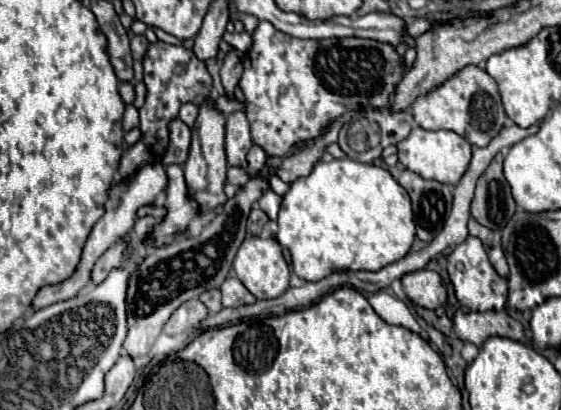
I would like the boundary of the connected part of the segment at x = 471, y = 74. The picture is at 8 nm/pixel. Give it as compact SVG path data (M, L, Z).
M467 65L451 79L447 79L439 89L419 97L413 103L413 117L427 131L439 131L439 129L455 131L471 145L487 147L489 141L503 129L507 115L501 103L501 95L497 91L497 83L489 77L487 71Z

